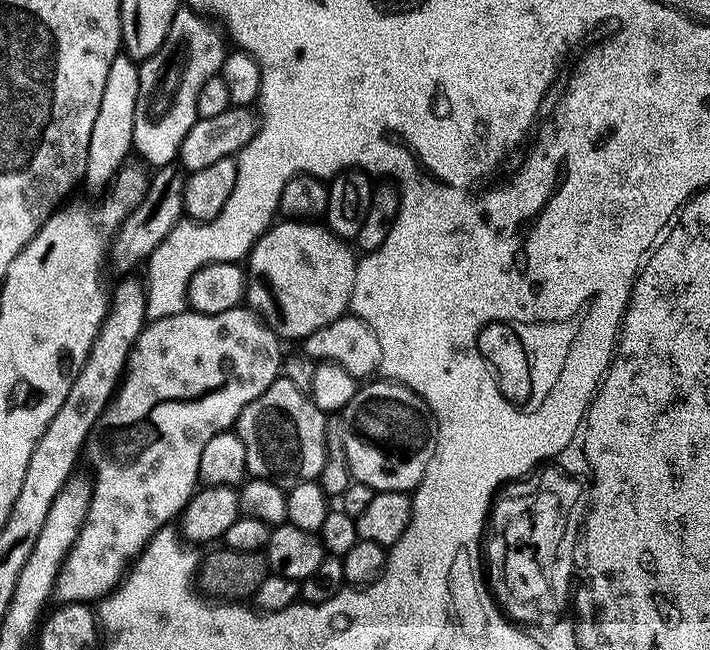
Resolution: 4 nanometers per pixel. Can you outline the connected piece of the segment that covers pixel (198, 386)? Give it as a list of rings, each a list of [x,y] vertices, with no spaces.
[[[244,306],[231,308],[222,314],[202,314],[201,312],[185,310],[182,313],[174,314],[173,317],[164,317],[161,320],[145,323],[132,352],[129,354],[127,369],[123,375],[122,387],[119,389],[118,395],[114,402],[110,403],[101,414],[89,434],[88,440],[83,445],[83,455],[86,458],[88,456],[88,464],[92,467],[92,472],[90,471],[92,497],[90,498],[90,506],[84,519],[84,525],[80,527],[76,544],[68,552],[63,564],[60,565],[60,573],[54,589],[54,596],[57,601],[65,604],[78,604],[81,602],[96,602],[107,596],[124,579],[130,565],[144,551],[144,547],[147,546],[155,532],[172,522],[172,519],[175,521],[181,515],[193,493],[197,491],[199,458],[202,455],[202,450],[205,449],[206,442],[209,442],[210,438],[214,438],[220,432],[229,431],[235,425],[238,414],[242,414],[244,407],[250,402],[254,402],[254,398],[258,398],[258,394],[267,390],[281,375],[282,353],[280,354],[280,347],[282,347],[280,337],[271,332],[255,312]]]

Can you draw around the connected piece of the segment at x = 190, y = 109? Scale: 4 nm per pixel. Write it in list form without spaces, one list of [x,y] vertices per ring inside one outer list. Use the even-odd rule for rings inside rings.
[[[181,6],[174,14],[174,22],[170,22],[166,42],[158,46],[149,60],[139,65],[140,85],[138,106],[134,106],[132,146],[145,165],[153,169],[165,168],[179,157],[182,138],[190,134],[190,126],[194,126],[198,118],[198,93],[211,76],[219,73],[224,61],[224,44],[225,33],[207,15]]]

